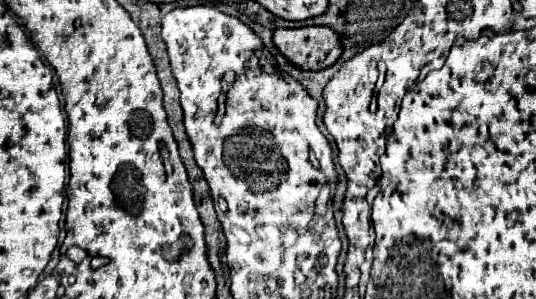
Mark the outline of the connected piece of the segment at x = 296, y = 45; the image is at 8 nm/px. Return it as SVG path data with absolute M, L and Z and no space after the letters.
M327 26L277 28L273 42L289 62L303 70L329 68L343 52L339 36Z

